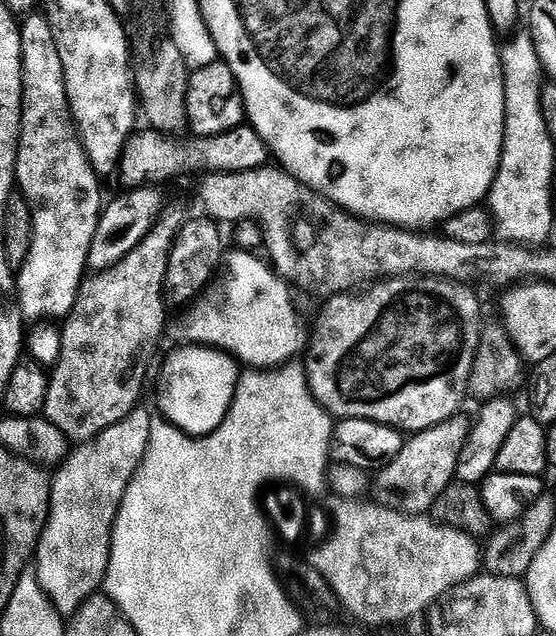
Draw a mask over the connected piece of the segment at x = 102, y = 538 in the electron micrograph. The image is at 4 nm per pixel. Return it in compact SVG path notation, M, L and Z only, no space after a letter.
M138 407L133 410L132 413L128 413L124 419L119 423L115 423L115 427L111 427L107 431L100 433L98 437L94 437L93 440L78 444L76 448L70 452L69 456L62 461L57 470L51 477L51 484L53 490L49 496L49 522L45 524L45 529L41 533L41 539L37 544L35 554L35 572L38 577L41 578L42 585L50 591L50 596L53 601L56 602L58 609L61 610L62 614L72 615L77 612L78 607L87 600L87 598L94 596L104 586L105 583L105 572L109 566L109 556L111 555L111 539L113 538L113 524L117 518L117 512L121 506L121 500L123 495L127 491L127 487L131 483L131 479L135 475L135 471L141 465L143 455L147 451L149 446L149 440L151 439L151 423L153 422L154 414L148 413L144 407Z

